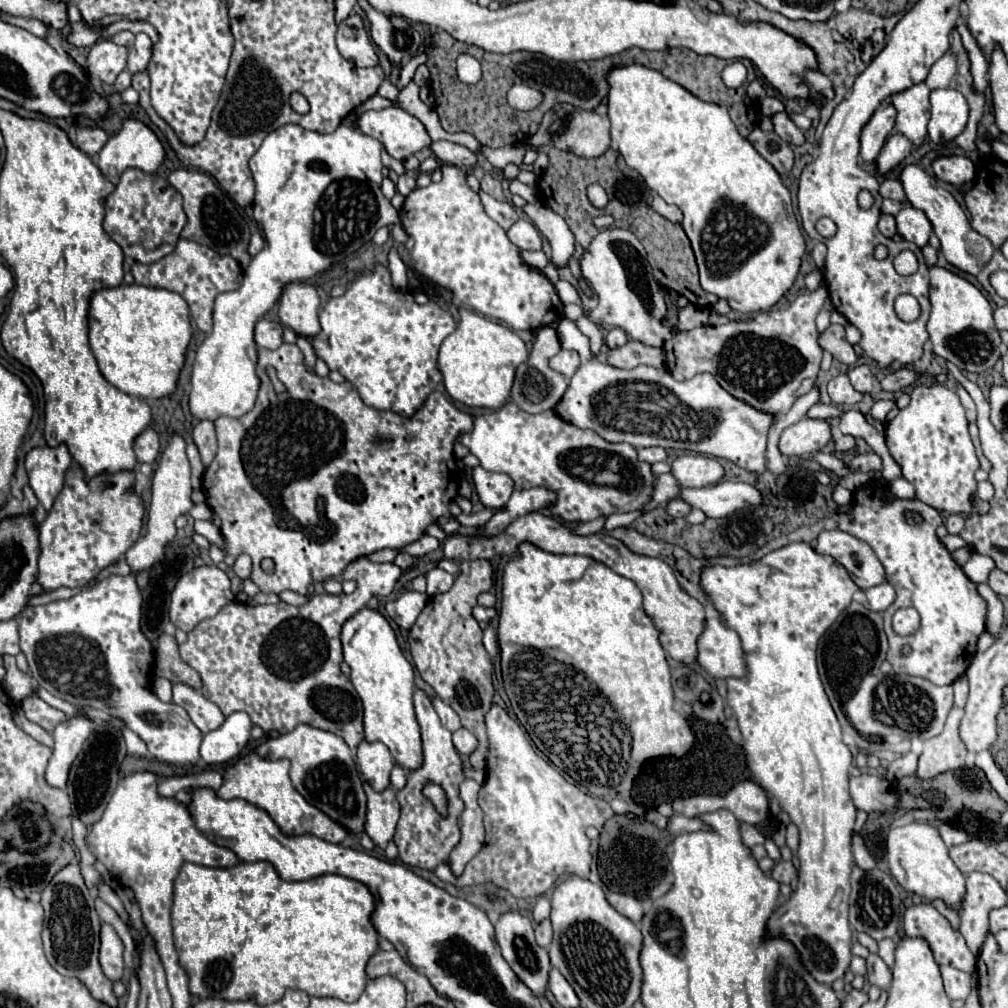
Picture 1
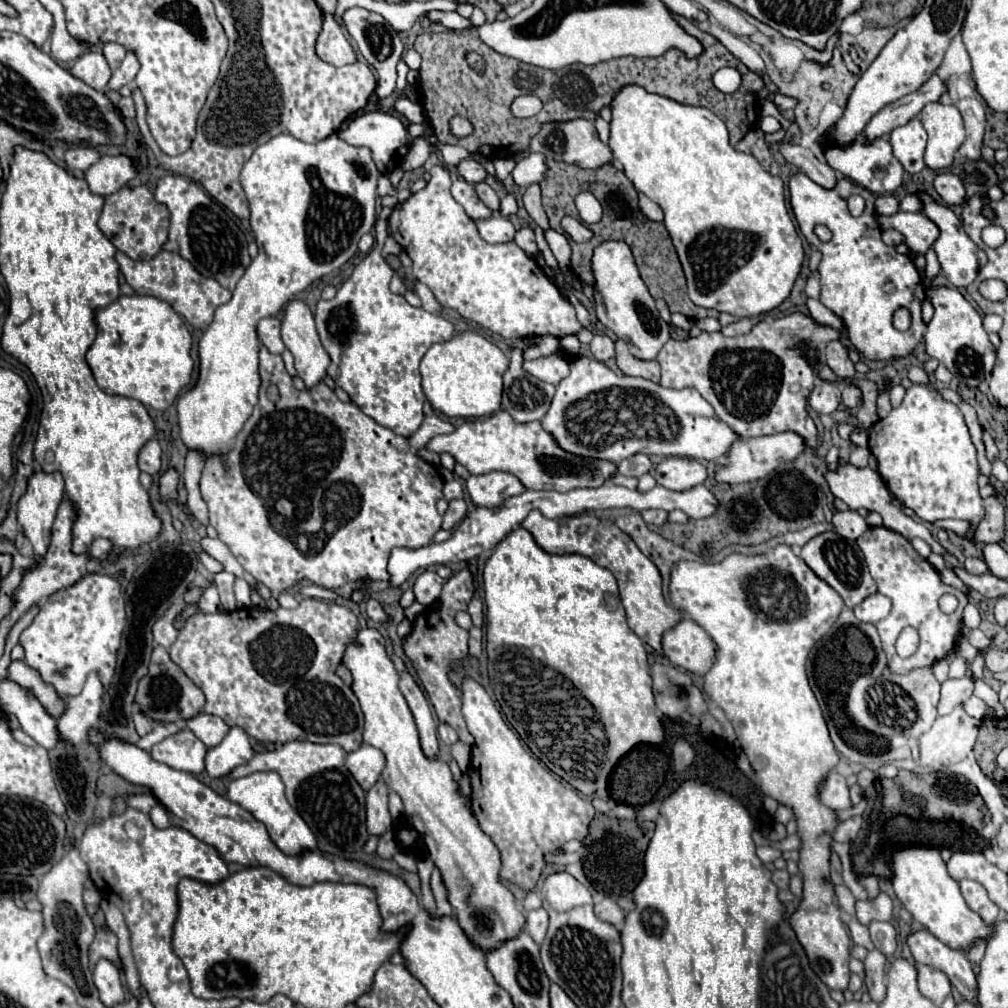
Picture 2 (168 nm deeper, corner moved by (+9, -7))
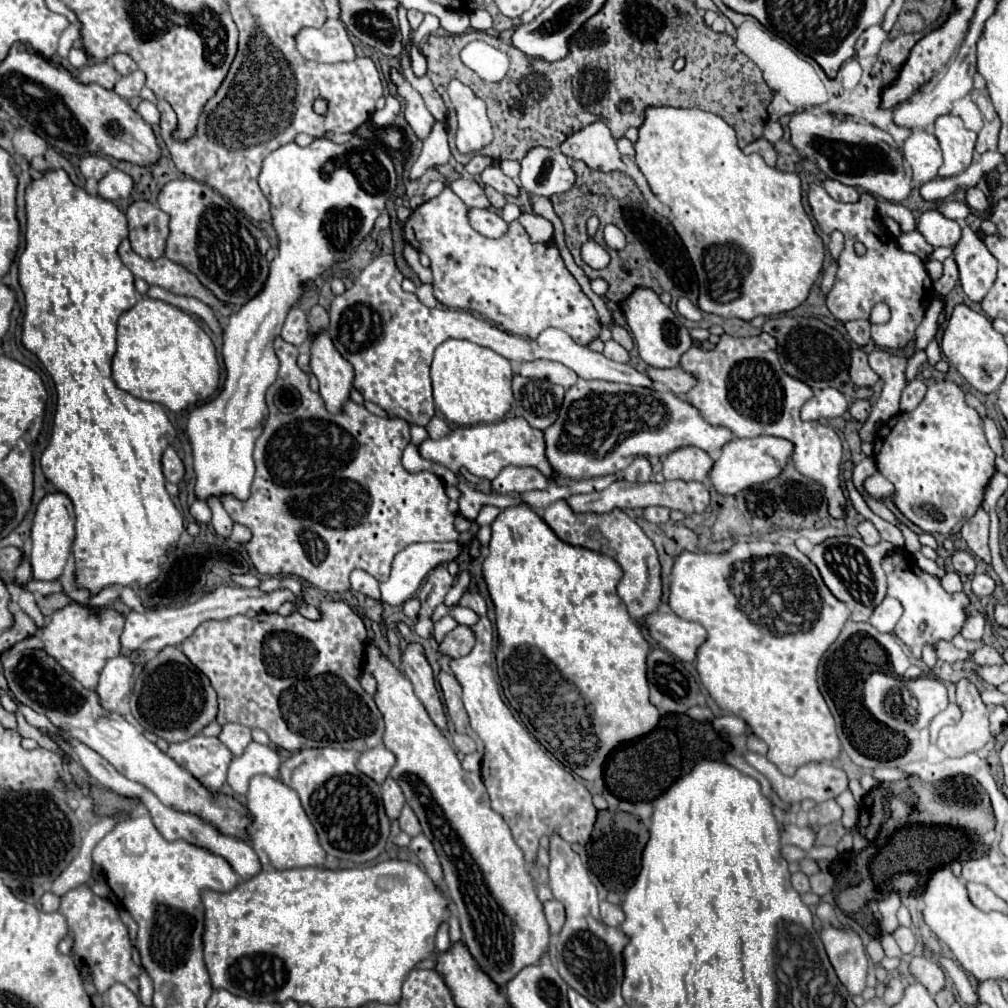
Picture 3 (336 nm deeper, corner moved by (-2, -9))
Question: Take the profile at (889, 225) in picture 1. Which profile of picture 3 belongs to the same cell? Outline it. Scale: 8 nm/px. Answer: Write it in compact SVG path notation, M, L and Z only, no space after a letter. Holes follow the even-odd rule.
M910 231L910 233L902 233L898 237L898 245L902 251L910 251L910 253L916 253L918 257L926 257L932 247L924 241L924 237L918 233L918 231Z

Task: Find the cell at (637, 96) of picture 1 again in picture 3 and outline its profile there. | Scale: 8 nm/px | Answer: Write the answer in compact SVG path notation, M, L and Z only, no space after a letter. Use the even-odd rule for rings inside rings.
M648 107L638 127L634 149L636 165L648 179L652 193L670 207L670 223L692 259L700 285L700 309L720 317L750 321L756 315L768 317L790 311L808 297L824 263L824 247L802 207L798 175L768 167L756 153L744 155L734 129L722 117L702 109Z

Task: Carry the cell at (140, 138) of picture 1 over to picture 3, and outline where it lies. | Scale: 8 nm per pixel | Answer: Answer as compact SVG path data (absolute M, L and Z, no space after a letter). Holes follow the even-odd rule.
M112 169L98 181L98 195L108 201L124 199L130 193L132 193L132 177L126 175L124 171Z

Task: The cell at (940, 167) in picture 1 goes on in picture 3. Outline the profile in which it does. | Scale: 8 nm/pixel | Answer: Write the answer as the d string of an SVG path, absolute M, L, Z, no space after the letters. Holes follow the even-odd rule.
M978 187L966 189L966 203L968 203L968 207L972 207L974 211L984 211L984 209L988 207L988 199L986 199L986 195L984 195Z

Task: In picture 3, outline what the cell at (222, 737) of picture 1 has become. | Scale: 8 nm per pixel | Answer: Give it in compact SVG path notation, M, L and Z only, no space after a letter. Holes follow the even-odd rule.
M250 741L250 745L244 749L244 753L240 757L234 757L230 761L228 767L228 785L244 795L248 791L248 781L254 775L266 773L272 777L278 777L278 769L280 769L280 755L276 749L260 745L256 741Z

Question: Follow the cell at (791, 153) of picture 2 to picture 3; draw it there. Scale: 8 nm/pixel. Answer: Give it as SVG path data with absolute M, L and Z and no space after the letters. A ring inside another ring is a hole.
M826 179L824 183L824 189L828 191L828 195L836 201L844 201L844 203L854 203L858 201L860 193L856 191L856 187L850 187L850 185L844 185L840 181L834 181L834 179Z

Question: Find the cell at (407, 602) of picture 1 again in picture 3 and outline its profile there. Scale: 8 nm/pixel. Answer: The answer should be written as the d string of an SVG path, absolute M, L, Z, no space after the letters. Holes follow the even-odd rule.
M356 569L352 573L350 581L352 581L354 591L358 591L358 593L362 593L366 597L372 597L374 601L380 601L380 583L372 575L364 573L362 569Z

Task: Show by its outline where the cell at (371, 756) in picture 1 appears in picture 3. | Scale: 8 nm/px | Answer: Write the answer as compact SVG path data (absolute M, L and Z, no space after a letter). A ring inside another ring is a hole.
M380 745L380 747L376 747L376 749L364 751L364 753L360 755L356 767L358 767L364 775L368 775L370 779L374 779L374 781L380 785L380 783L384 783L384 779L388 777L388 773L390 773L390 769L394 767L394 763L396 763L394 755L392 755L384 745Z

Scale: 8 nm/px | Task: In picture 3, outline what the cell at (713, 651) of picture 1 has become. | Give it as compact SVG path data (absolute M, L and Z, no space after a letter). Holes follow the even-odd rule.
M652 613L646 617L650 635L672 655L694 663L700 645L706 641L706 629L700 623L680 619L674 613Z

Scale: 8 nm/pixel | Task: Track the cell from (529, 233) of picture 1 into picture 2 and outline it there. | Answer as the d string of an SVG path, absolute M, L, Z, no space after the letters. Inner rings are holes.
M491 215L489 219L479 219L475 221L477 231L481 235L481 239L485 239L487 243L507 243L513 241L515 235L515 227L507 217L501 215Z

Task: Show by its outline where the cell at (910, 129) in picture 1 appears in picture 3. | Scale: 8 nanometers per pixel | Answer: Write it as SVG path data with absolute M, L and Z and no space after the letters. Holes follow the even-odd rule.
M912 131L906 139L904 159L910 163L914 171L914 183L922 185L938 177L938 167L942 165L942 151L938 139L926 131Z

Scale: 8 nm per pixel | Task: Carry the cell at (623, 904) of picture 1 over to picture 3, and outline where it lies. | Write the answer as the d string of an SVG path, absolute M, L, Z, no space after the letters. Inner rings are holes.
M602 901L600 913L602 913L602 921L610 927L620 927L624 923L624 911L620 905L612 905L608 901Z

